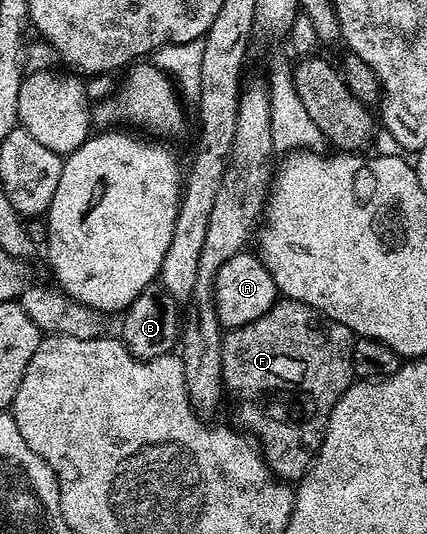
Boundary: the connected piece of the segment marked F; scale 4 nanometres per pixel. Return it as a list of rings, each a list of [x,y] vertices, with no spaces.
[[[284,296],[278,297],[277,302],[267,312],[263,312],[263,316],[259,316],[259,320],[251,320],[251,324],[243,324],[242,326],[232,327],[221,339],[221,355],[223,356],[223,368],[221,369],[221,381],[224,389],[233,397],[233,402],[237,405],[237,422],[236,425],[242,431],[248,432],[255,439],[261,448],[261,453],[265,456],[265,463],[269,465],[269,469],[277,475],[283,482],[290,484],[300,483],[305,474],[309,471],[309,467],[313,465],[319,448],[325,439],[325,429],[329,423],[331,412],[335,408],[335,404],[343,397],[345,391],[353,385],[355,375],[353,373],[353,343],[355,335],[353,331],[348,330],[343,324],[339,324],[335,320],[331,320],[325,314],[320,314],[315,308],[311,308],[307,304],[303,304],[294,298]]]

